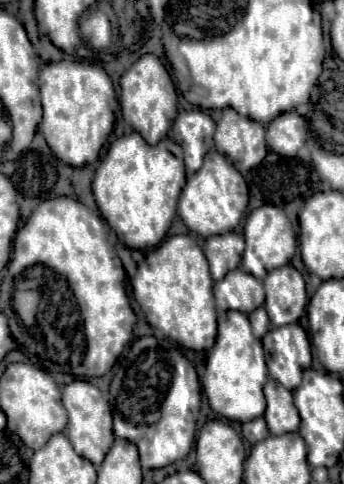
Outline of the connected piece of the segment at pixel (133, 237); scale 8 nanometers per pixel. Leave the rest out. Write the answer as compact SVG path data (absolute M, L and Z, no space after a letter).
M139 133L123 135L109 145L105 159L99 163L93 179L93 195L99 205L101 215L107 219L109 227L115 231L117 237L131 249L147 249L155 247L167 233L173 215L177 211L177 197L186 182L183 169L183 154L177 143L170 139L163 139L157 145L149 145Z

